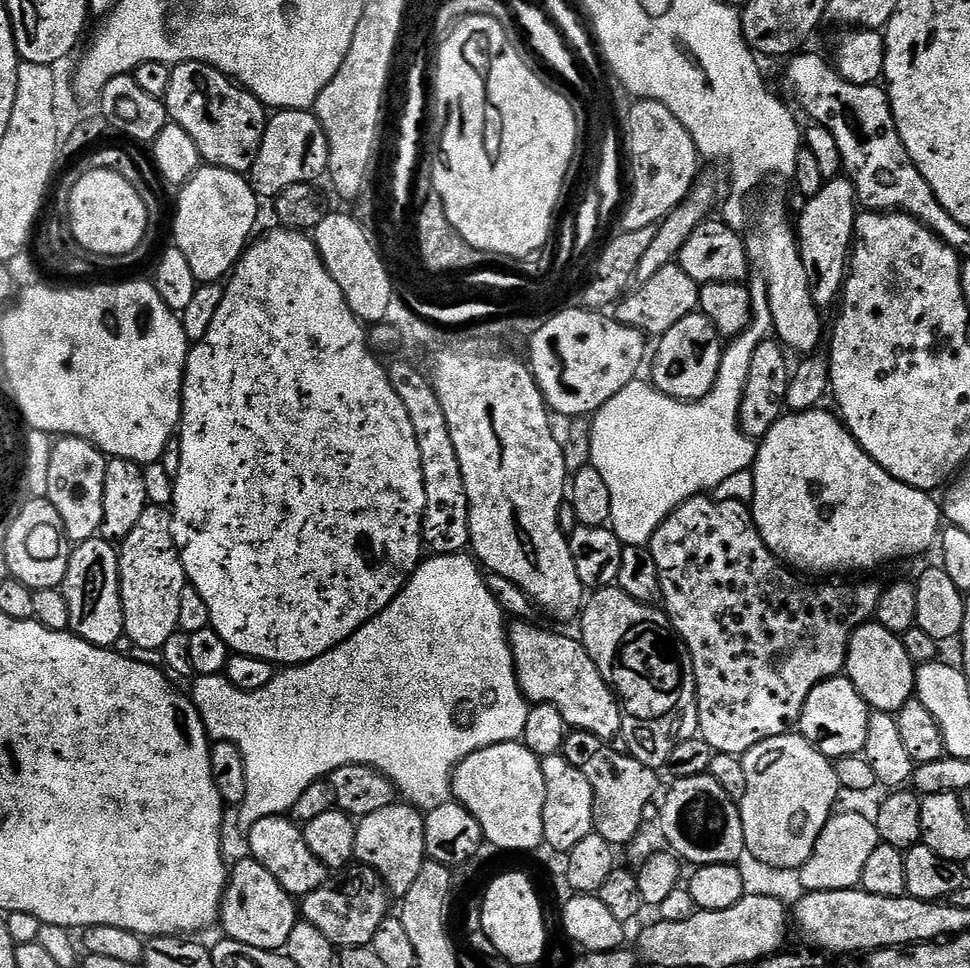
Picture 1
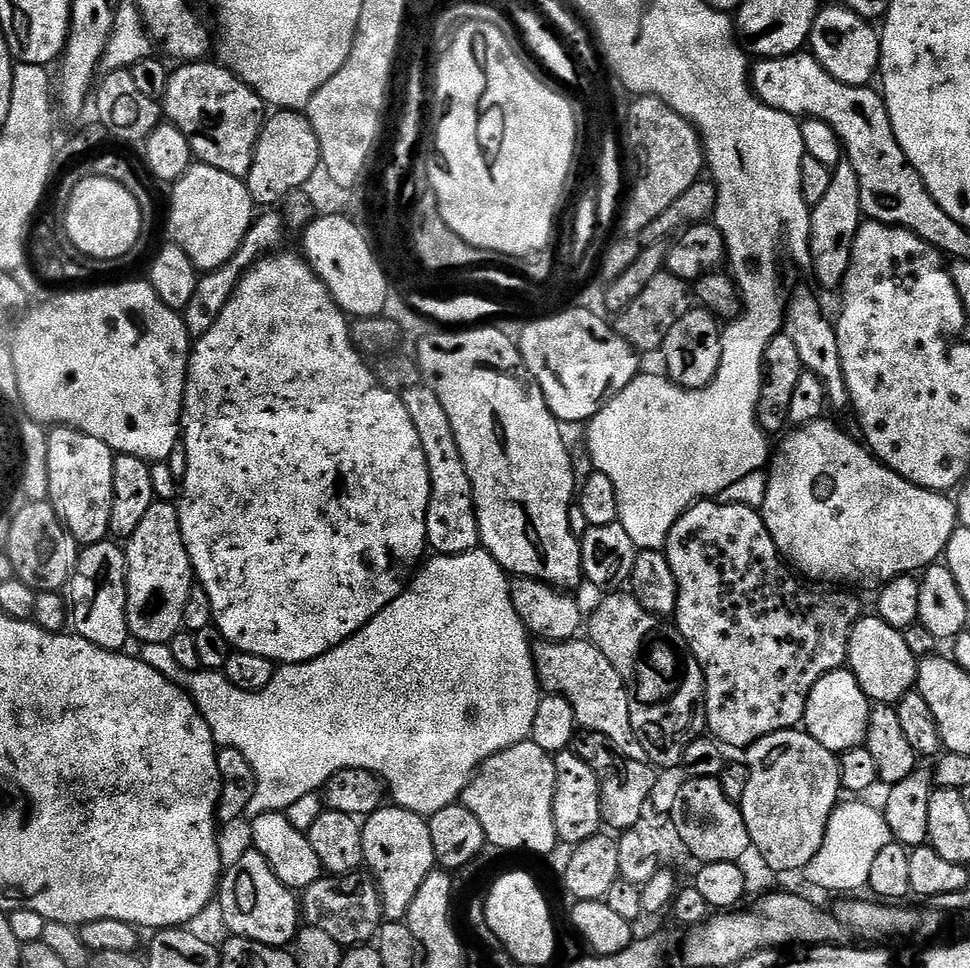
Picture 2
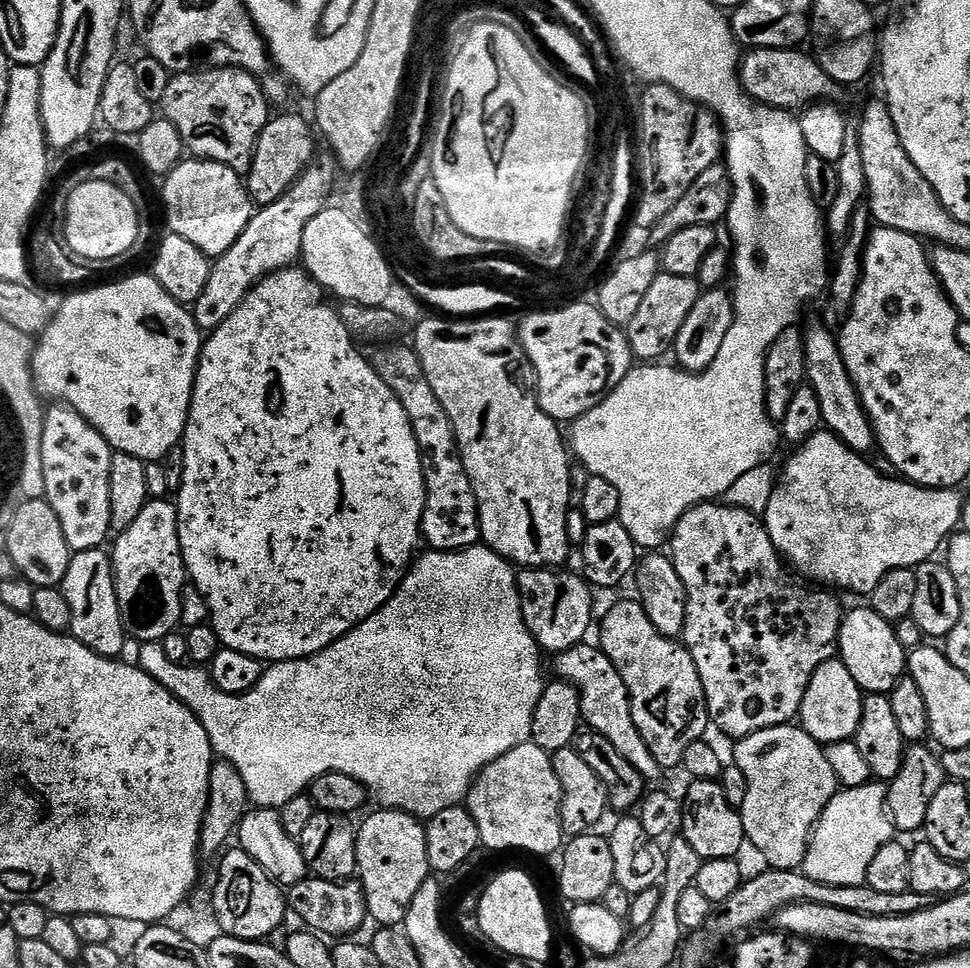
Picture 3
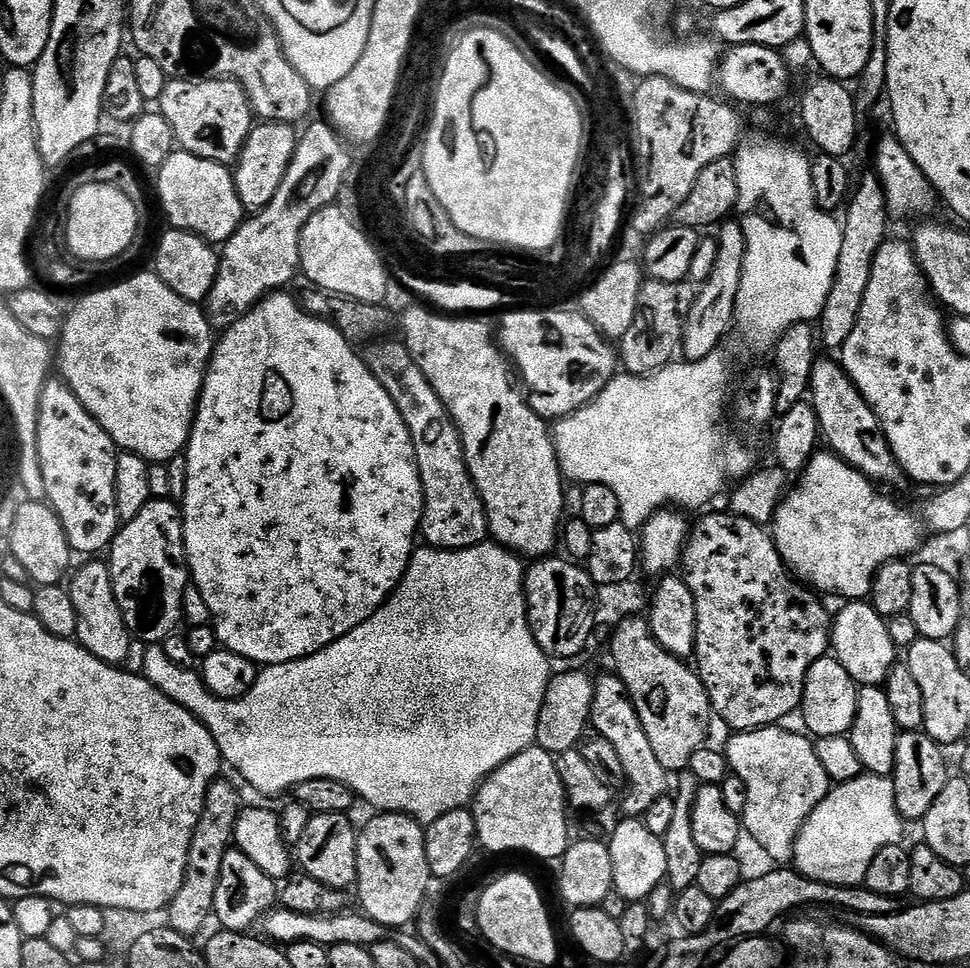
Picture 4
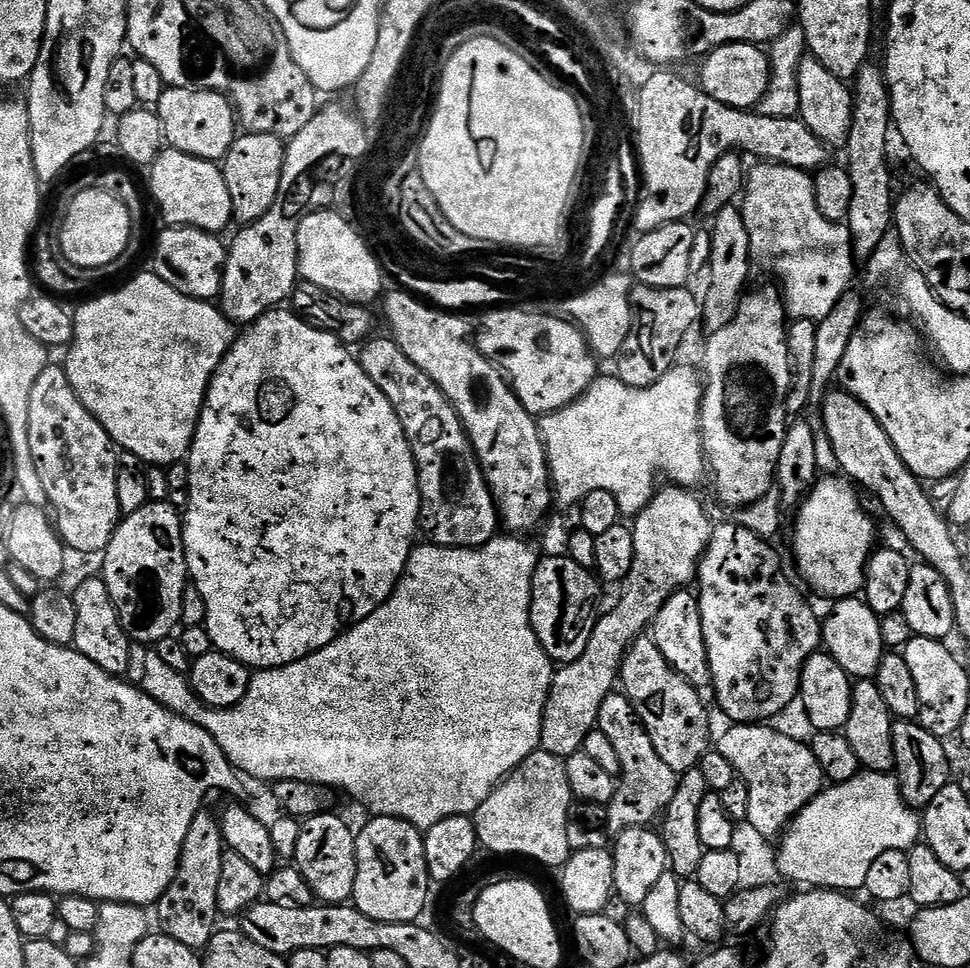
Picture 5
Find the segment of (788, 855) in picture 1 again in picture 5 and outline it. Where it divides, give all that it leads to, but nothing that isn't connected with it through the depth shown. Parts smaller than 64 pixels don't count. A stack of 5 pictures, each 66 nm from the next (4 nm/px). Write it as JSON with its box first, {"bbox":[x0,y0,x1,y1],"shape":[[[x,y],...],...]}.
{"bbox":[716,724,826,839],"shape":[[[768,724],[729,725],[728,730],[719,738],[716,751],[728,759],[735,773],[747,786],[750,793],[747,823],[763,837],[777,839],[797,815],[819,792],[823,791],[826,781],[824,771],[818,764],[811,747],[807,743],[796,741],[780,734]]]}

